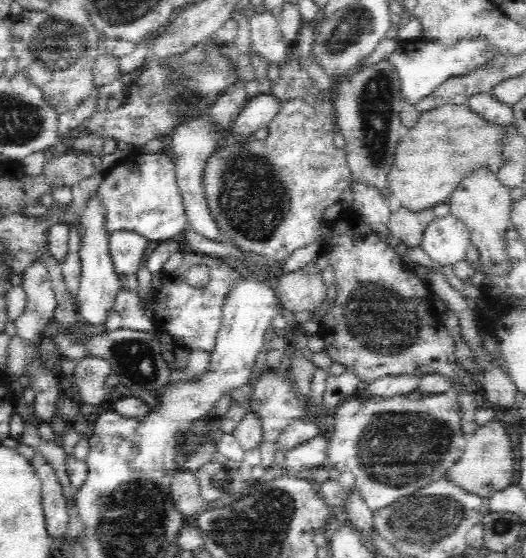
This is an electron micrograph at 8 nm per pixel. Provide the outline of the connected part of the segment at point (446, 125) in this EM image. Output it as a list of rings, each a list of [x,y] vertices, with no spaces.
[[[446,104],[432,109],[420,115],[416,126],[407,131],[408,133],[405,132],[404,138],[399,141],[395,151],[395,160],[387,177],[388,190],[390,190],[391,200],[395,206],[416,212],[433,209],[438,204],[447,203],[464,178],[477,169],[488,168],[490,159],[501,157],[503,138],[506,137],[506,128],[476,116],[476,113],[464,104]]]

